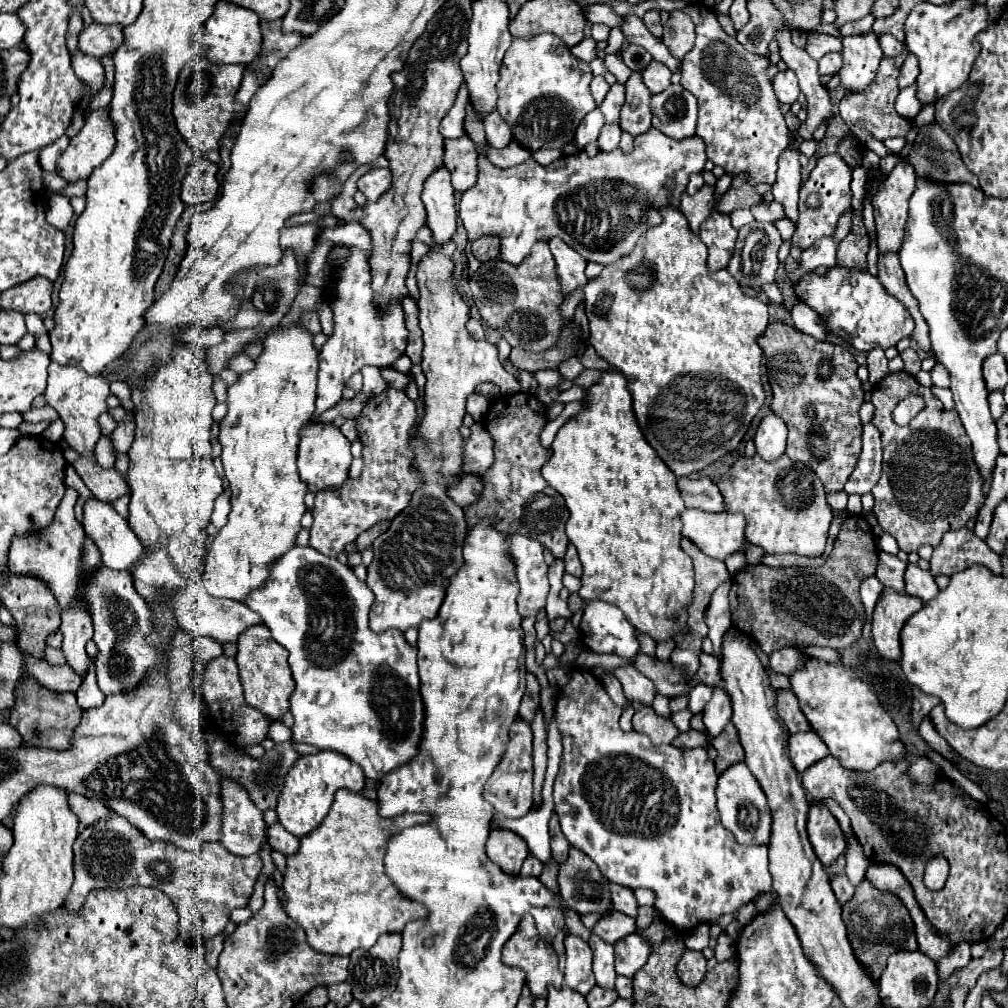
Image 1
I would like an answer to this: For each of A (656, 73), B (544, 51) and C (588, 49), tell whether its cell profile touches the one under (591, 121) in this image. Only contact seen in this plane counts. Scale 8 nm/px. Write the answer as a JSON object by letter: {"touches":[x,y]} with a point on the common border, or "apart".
{"A":"apart","B":{"touches":[582,119]},"C":"apart"}

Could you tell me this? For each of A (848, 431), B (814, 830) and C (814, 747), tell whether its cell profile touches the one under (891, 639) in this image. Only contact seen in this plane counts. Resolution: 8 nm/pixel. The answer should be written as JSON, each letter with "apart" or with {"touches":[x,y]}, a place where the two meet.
{"A":"apart","B":"apart","C":"apart"}

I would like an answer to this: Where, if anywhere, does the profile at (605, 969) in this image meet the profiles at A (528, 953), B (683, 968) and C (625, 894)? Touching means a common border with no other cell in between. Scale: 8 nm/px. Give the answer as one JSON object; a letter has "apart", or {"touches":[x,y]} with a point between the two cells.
{"A":"apart","B":"apart","C":"apart"}

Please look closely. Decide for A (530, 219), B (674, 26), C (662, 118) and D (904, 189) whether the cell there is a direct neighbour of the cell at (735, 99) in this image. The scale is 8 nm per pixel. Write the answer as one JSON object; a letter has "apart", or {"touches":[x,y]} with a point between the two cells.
{"A":{"touches":[704,143]},"B":{"touches":[694,31]},"C":{"touches":[696,101]},"D":"apart"}

